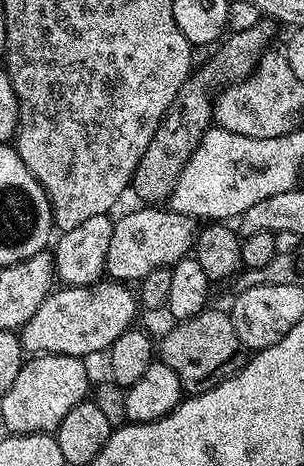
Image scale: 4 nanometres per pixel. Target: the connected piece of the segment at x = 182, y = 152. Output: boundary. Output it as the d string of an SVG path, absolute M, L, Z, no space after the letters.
M262 16L251 28L230 32L215 47L216 52L185 80L184 86L173 98L164 118L157 126L156 134L152 134L152 142L148 142L148 150L144 150L144 158L140 158L134 171L132 192L142 199L139 201L150 206L169 201L180 170L184 170L188 158L192 158L192 154L200 146L200 138L204 138L207 129L211 127L216 95L222 88L246 79L254 71L259 57L271 45L269 43L276 31L276 23Z

